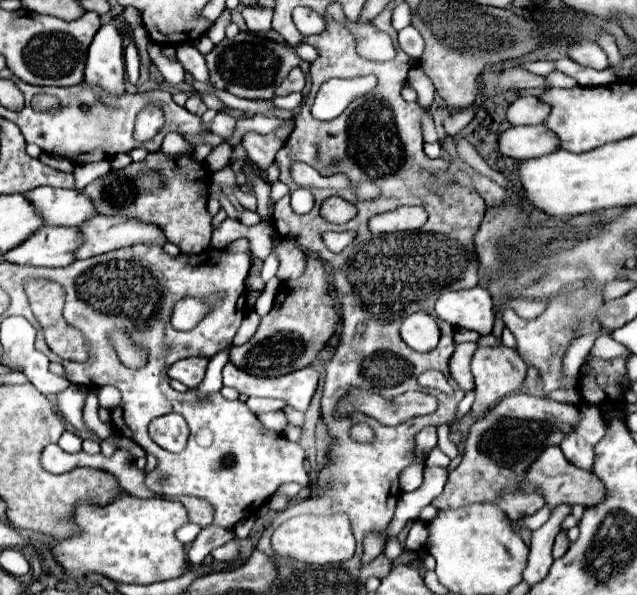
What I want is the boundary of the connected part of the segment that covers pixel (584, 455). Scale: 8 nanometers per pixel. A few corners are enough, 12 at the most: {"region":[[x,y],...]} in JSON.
{"region":[[596,406],[580,408],[580,422],[560,442],[566,460],[582,470],[594,462],[604,436]]}

